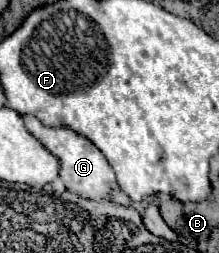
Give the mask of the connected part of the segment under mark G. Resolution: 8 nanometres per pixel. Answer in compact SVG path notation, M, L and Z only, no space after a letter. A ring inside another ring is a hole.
M24 114L24 124L26 128L60 160L60 178L64 180L66 188L82 198L110 198L108 192L116 186L116 176L104 154L80 132L68 128L68 126L58 126L58 128L48 128L44 126L38 118L32 114Z

